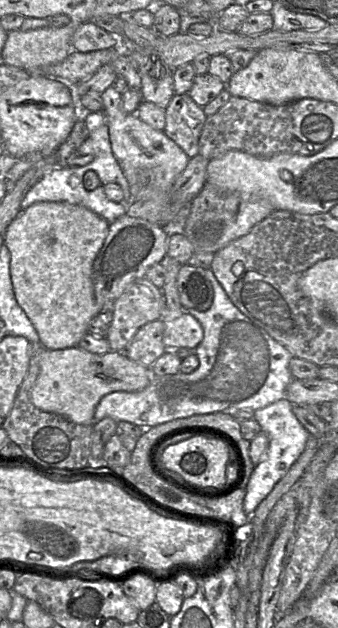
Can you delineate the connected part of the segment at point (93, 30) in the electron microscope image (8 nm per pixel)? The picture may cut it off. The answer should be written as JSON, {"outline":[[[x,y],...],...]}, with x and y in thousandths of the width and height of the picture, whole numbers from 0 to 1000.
{"outline":[[[254,35],[225,46],[210,72],[213,80],[260,84],[349,73],[349,59],[275,37]]]}

